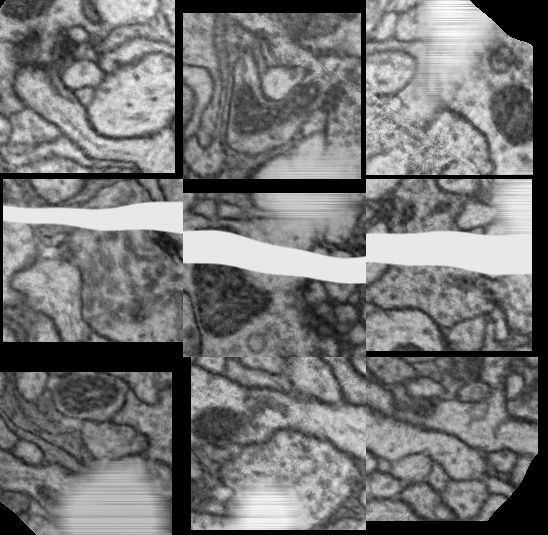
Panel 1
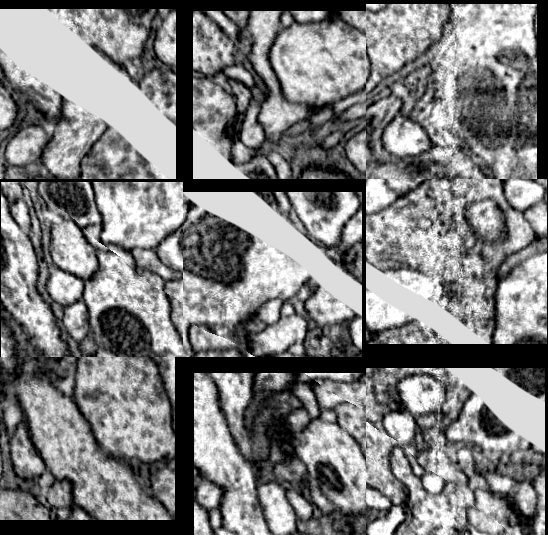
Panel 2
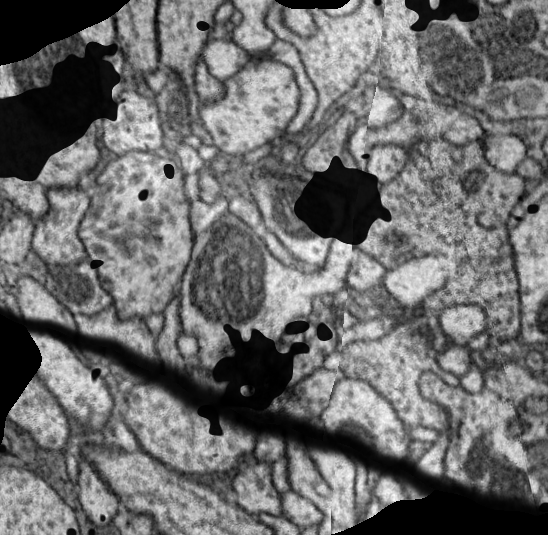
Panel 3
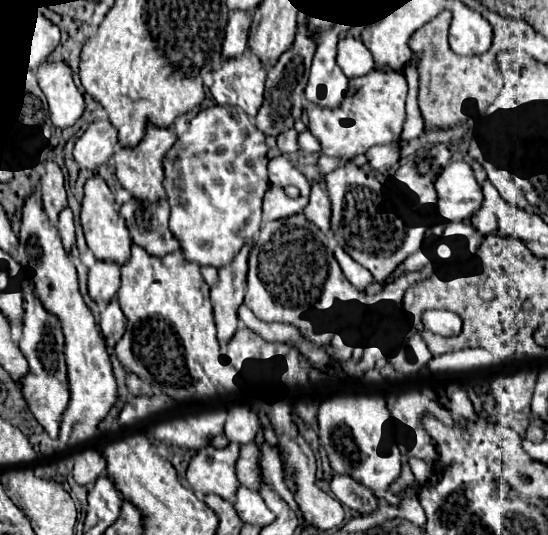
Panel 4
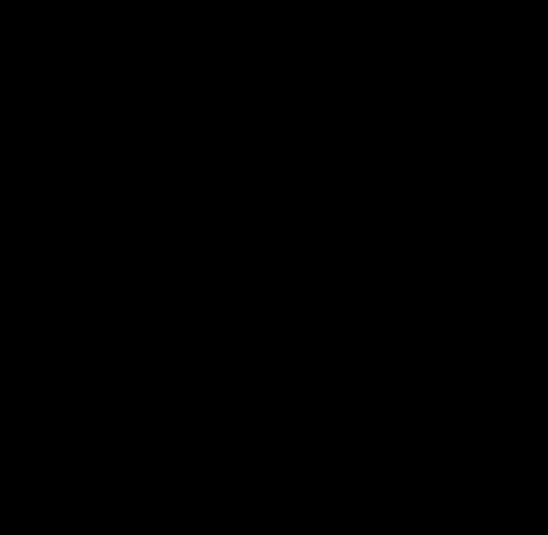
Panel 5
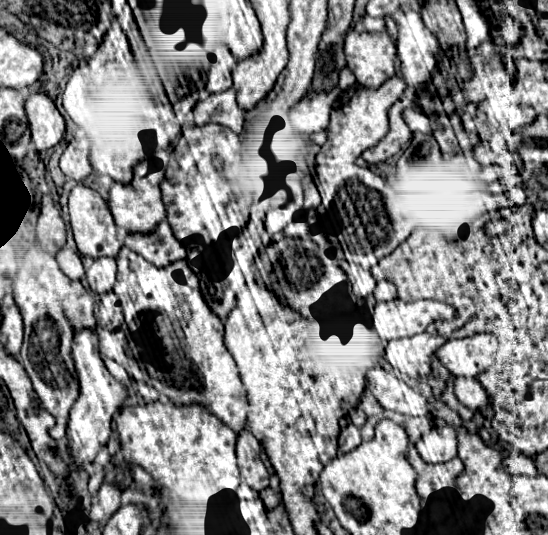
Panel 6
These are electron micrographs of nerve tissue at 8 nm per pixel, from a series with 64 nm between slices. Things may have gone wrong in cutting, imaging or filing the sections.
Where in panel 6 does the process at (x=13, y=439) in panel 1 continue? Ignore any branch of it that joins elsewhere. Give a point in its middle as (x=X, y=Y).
(x=50, y=227)

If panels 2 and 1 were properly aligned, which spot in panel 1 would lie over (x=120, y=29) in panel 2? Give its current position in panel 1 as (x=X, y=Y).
(x=16, y=242)

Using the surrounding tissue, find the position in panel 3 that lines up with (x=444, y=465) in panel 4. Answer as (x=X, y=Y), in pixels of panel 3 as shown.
(x=457, y=423)

